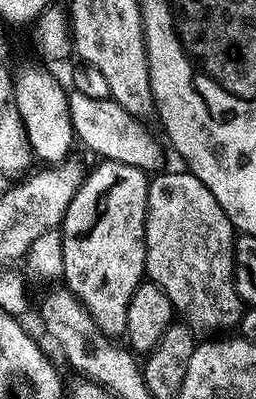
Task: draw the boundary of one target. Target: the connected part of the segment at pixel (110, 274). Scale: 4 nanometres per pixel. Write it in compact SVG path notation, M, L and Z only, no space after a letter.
M100 160L95 170L88 172L83 185L66 205L61 217L63 235L63 276L62 280L72 296L87 309L95 326L104 337L114 339L115 336L127 332L127 308L131 296L139 288L145 277L143 263L145 259L143 247L143 228L147 226L147 191L149 177L135 167L123 165L120 161Z

